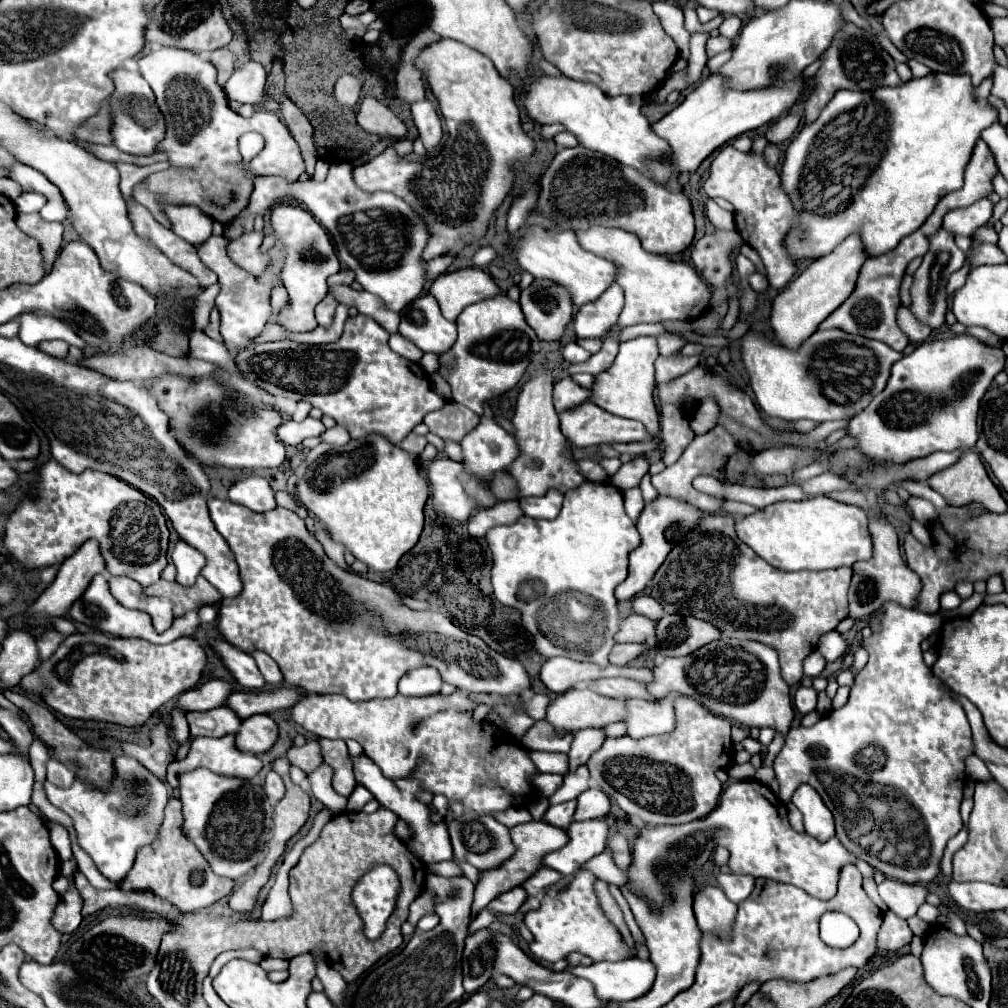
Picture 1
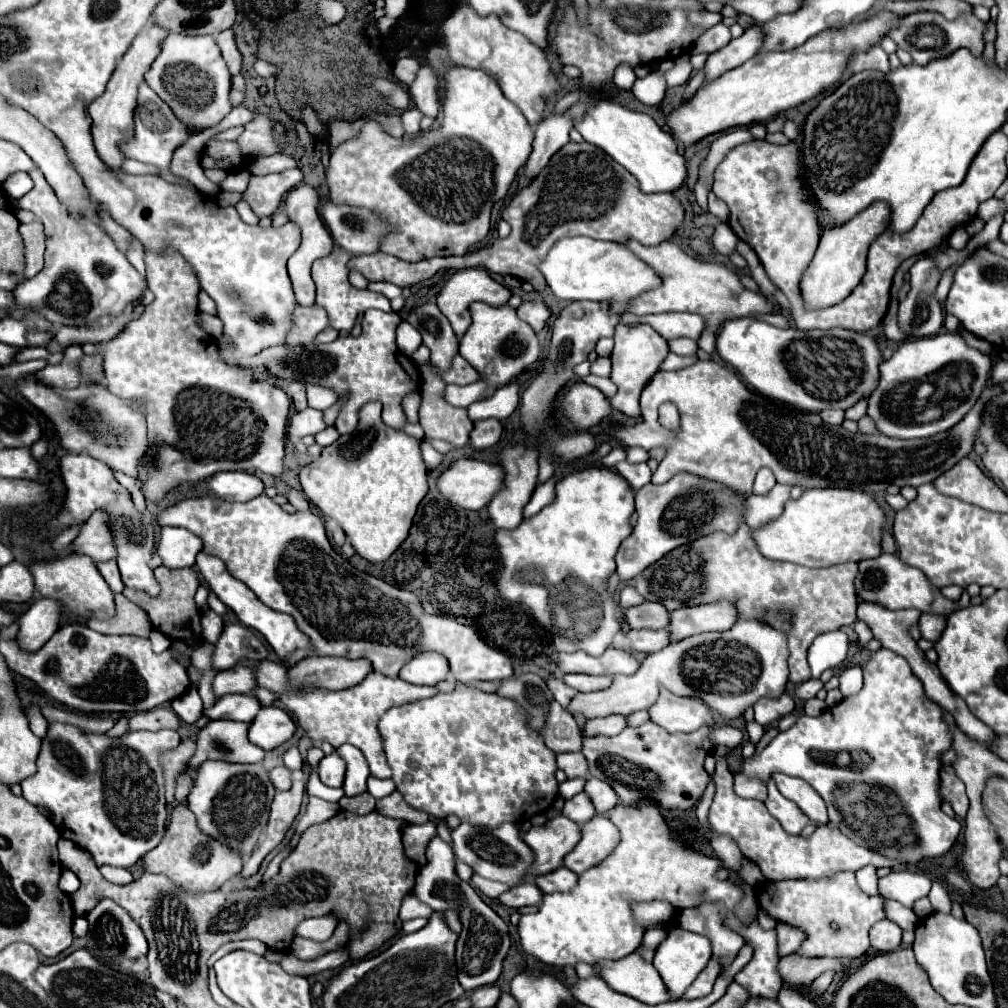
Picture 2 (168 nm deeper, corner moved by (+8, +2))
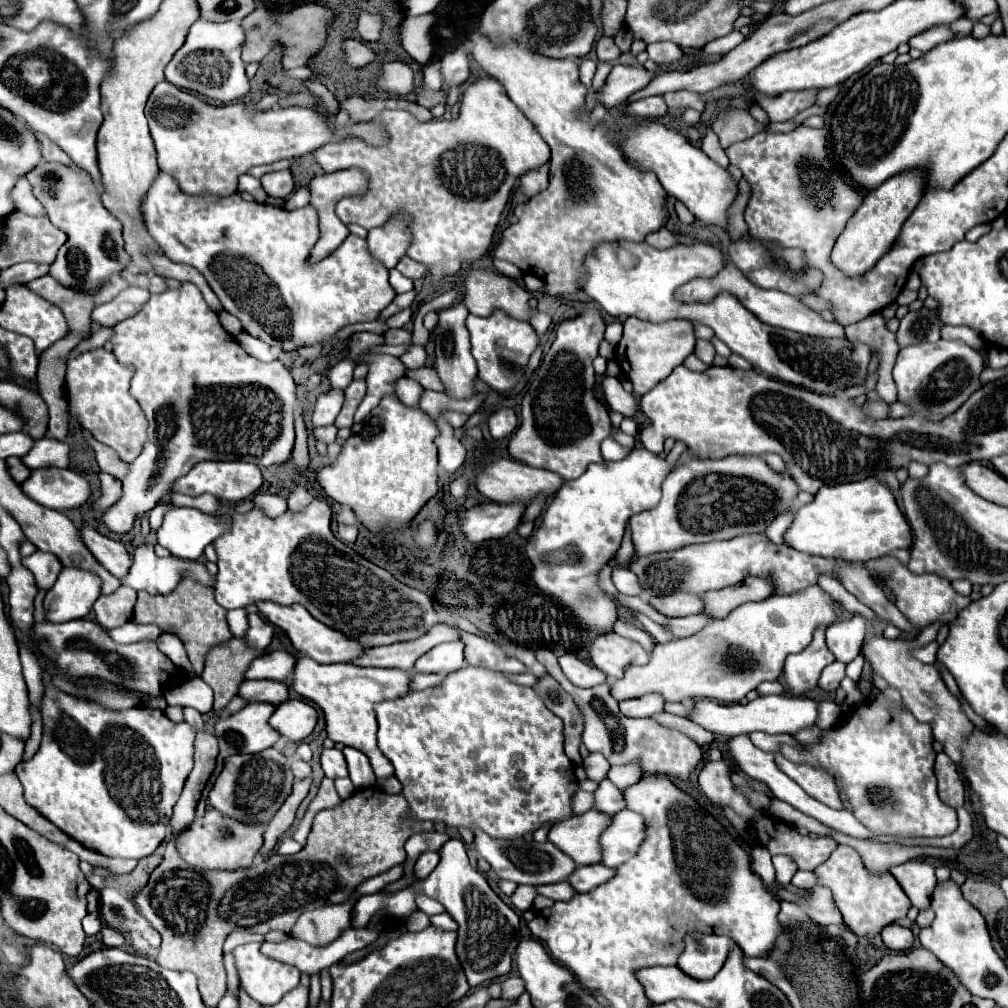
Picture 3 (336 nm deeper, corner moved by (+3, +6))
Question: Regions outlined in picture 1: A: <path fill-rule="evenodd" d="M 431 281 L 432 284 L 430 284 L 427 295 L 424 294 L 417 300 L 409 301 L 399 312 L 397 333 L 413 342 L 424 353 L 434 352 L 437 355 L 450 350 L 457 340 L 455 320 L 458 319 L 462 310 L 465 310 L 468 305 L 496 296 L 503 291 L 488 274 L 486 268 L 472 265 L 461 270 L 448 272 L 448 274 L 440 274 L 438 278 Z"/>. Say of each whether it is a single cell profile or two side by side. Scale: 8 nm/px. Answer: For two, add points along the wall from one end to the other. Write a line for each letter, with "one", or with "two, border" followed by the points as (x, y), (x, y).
A: two, border (428, 293), (437, 302), (440, 312), (447, 319), (454, 322)

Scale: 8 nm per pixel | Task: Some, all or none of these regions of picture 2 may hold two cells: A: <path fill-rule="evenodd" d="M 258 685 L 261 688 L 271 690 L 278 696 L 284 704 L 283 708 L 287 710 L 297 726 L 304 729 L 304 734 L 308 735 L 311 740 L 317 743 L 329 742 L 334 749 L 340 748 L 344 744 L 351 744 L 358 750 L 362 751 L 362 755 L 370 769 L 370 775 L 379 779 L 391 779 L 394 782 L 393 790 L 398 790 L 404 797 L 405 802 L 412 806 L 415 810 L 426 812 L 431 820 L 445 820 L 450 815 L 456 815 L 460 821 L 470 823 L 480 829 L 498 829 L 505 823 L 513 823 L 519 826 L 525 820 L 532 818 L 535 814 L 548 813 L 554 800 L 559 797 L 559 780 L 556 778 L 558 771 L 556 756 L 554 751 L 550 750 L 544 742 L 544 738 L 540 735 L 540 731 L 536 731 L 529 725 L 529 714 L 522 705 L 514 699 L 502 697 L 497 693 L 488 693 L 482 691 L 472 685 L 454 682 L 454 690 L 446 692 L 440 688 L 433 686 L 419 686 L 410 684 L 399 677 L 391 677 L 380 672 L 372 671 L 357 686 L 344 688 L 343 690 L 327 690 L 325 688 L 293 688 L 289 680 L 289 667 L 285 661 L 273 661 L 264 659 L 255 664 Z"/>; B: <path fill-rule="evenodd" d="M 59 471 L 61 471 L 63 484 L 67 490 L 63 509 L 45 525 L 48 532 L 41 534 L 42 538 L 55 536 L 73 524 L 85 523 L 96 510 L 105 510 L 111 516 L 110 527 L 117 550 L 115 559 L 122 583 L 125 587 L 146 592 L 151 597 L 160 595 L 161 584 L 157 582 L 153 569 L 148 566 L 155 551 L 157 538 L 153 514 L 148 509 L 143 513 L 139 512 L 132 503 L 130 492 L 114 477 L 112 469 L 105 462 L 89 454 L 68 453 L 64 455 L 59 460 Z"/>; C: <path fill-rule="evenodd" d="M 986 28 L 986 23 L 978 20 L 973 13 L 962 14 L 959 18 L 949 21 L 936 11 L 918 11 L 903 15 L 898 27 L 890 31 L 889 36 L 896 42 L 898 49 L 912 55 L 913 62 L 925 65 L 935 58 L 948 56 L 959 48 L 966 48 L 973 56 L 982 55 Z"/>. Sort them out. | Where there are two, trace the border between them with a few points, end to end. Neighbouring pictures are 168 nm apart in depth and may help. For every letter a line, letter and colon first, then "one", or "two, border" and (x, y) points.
A: two, border (440, 689), (429, 697), (390, 707), (377, 721), (376, 729), (391, 778)
B: one
C: one

